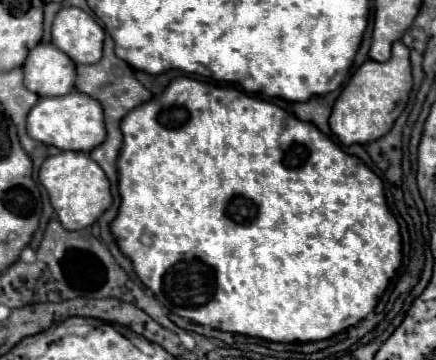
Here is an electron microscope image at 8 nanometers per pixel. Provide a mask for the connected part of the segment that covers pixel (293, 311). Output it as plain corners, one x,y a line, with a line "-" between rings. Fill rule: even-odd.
179,77
161,93
161,97
131,109
121,121
121,133
123,147
117,161
121,205
117,217
111,221
111,235
115,237
121,253
131,259
141,283
151,289
155,299
171,313
219,331
241,333
277,343
307,343
337,335
351,325
357,325
375,309
401,261
399,225
385,203
381,179
359,157
341,151
341,147
325,137
315,125
243,91
-
143,235
151,239
151,245
141,241

